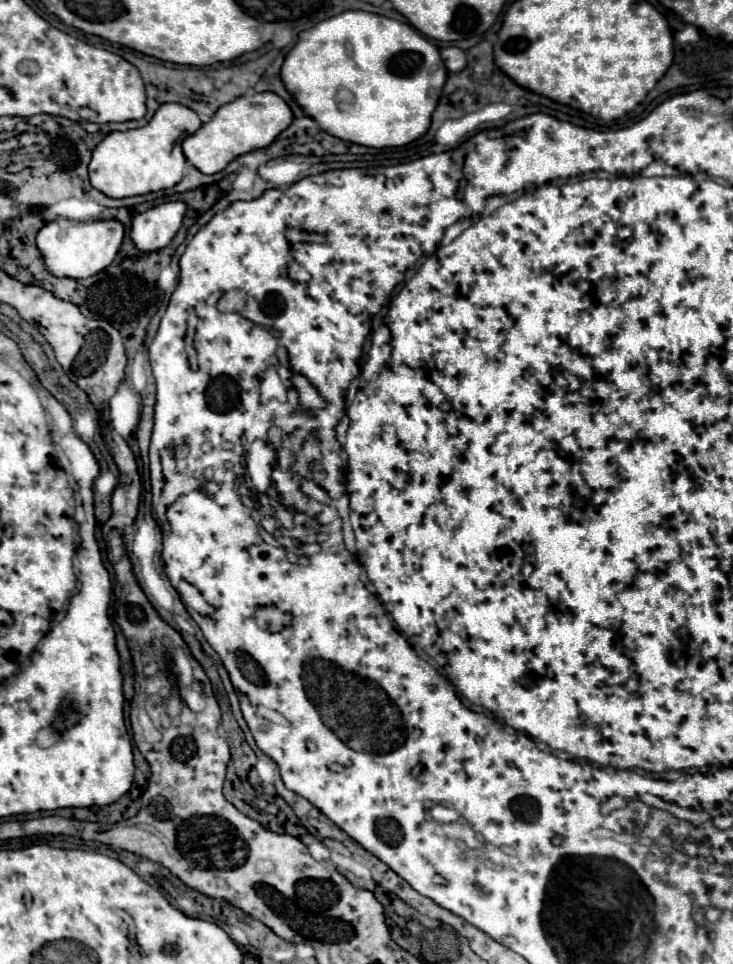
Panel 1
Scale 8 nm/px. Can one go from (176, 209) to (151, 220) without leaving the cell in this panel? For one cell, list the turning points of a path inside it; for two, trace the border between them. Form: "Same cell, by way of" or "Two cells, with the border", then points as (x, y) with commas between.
Same cell, by way of (163, 217)

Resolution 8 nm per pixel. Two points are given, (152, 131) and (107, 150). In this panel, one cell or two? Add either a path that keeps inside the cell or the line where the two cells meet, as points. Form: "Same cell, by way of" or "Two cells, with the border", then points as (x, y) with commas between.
Same cell, by way of (126, 150)

